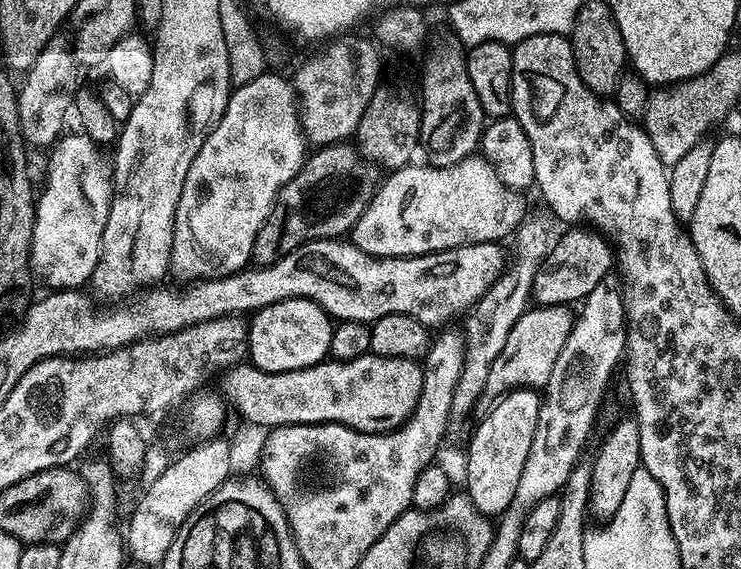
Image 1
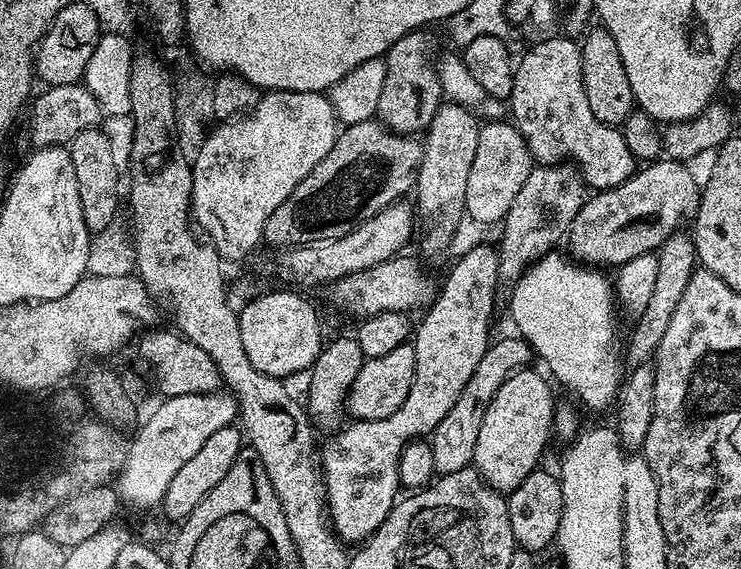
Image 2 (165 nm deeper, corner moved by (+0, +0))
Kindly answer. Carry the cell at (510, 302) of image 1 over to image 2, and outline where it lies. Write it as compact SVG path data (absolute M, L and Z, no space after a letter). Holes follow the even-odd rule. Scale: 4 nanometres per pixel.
M571 163L545 164L533 167L530 178L526 178L525 184L522 185L522 190L518 190L514 203L510 205L510 210L505 214L502 221L504 233L500 236L500 244L498 243L500 254L498 274L505 285L511 286L515 284L523 276L526 269L553 251L557 247L556 243L559 240L561 243L567 237L568 227L574 222L574 218L584 204L585 199L586 185Z

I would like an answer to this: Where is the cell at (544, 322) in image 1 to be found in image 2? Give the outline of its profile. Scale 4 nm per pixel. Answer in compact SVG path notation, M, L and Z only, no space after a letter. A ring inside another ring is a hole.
M511 335L504 336L501 340L493 339L489 343L486 354L482 354L482 362L478 362L478 370L470 374L470 382L466 382L462 394L458 394L458 402L454 402L454 406L446 413L446 418L442 418L442 422L438 422L438 426L432 431L430 443L437 473L457 472L472 464L476 435L494 394L498 394L498 386L502 386L502 382L506 382L506 378L513 372L529 367L528 359L533 359L534 356L532 348L519 335Z

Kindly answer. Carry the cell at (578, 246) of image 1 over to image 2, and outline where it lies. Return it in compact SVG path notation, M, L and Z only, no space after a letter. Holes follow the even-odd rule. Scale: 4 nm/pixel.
M661 158L645 163L639 170L633 172L626 182L597 191L585 199L574 222L568 227L567 251L585 266L604 266L600 264L619 266L630 262L630 258L638 258L647 252L656 252L660 245L681 227L680 219L684 215L688 215L688 218L695 217L700 205L701 191L702 188L690 178L690 171L684 162Z

